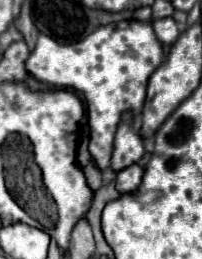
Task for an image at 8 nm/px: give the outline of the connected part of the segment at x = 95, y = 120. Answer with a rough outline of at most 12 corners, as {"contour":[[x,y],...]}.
{"contour":[[151,23],[63,45],[39,35],[27,71],[81,91],[107,169],[123,111],[141,113],[163,61]]}

